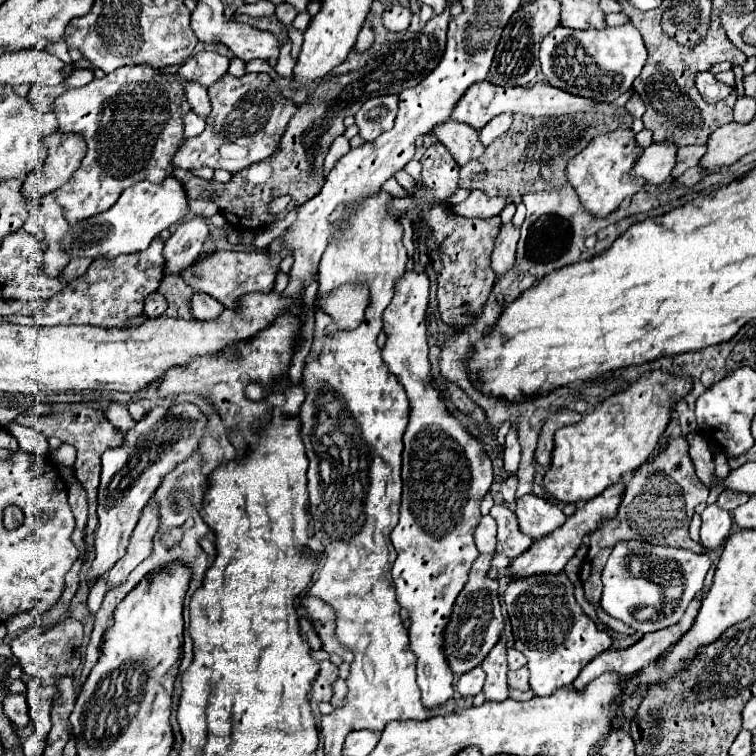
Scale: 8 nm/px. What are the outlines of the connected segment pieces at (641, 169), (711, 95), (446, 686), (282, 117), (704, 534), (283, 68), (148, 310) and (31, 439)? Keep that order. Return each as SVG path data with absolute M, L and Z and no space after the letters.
M653 143L631 167L629 177L643 179L645 185L663 185L665 181L671 179L675 153L677 153L677 147L673 147L671 143Z
M709 71L697 73L695 85L697 85L699 93L703 95L703 99L707 99L711 103L717 103L717 101L725 99L731 93L731 87L725 85L725 83L721 83L721 81L717 81Z
M405 273L403 281L395 287L395 297L391 305L383 313L385 333L389 335L383 347L383 361L399 377L409 397L409 425L403 435L403 501L401 501L401 517L397 527L391 531L391 543L397 551L397 559L393 563L391 575L397 591L397 603L409 613L409 641L411 651L417 657L417 683L421 689L421 701L427 707L435 707L453 697L453 671L447 663L443 645L445 645L445 629L459 597L461 589L467 583L467 573L473 561L479 557L479 551L473 543L473 533L481 521L479 503L491 487L493 481L493 465L487 457L483 445L471 437L461 421L447 409L441 391L435 387L435 377L431 373L429 347L425 335L425 311L429 301L429 279L425 273Z
M225 73L207 89L207 93L211 101L211 113L205 119L207 127L201 135L183 141L173 155L173 167L211 167L235 173L259 163L277 151L289 119L297 111L297 103L285 97L265 73L245 73L243 77Z
M707 505L701 513L701 543L707 551L713 551L725 543L731 531L731 515L717 505Z
M285 41L283 49L281 49L281 55L279 55L279 59L277 59L275 71L277 71L279 75L285 75L285 77L289 75L289 79L291 79L291 77L293 77L293 67L295 67L295 61L291 59L289 51L291 51L291 41Z
M151 293L149 297L145 297L145 309L143 309L145 315L149 315L149 317L159 317L159 315L165 313L165 309L167 309L167 301L165 301L163 295Z
M11 423L7 427L7 431L19 441L19 449L25 451L25 453L33 453L33 455L43 457L49 451L49 445L47 445L45 435L41 435L39 431L31 429L31 427L23 427L23 425Z

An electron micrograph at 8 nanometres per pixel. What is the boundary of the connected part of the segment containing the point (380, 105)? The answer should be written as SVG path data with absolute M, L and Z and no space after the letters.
M379 95L367 99L355 115L359 135L365 141L375 141L383 131L389 131L399 111L399 95Z

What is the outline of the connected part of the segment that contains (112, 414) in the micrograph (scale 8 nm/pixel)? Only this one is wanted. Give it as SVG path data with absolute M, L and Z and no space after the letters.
M111 401L111 403L109 403L109 407L107 407L107 411L105 411L105 415L107 415L107 419L109 419L115 427L119 427L119 429L121 429L121 433L125 433L131 425L135 425L135 421L131 419L129 409L127 409L127 405L125 405L125 403Z

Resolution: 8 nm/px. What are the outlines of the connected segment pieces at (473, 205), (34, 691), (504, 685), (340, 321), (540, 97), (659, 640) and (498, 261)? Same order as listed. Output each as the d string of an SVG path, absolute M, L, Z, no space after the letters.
M475 189L475 191L471 191L471 195L463 203L455 205L453 211L471 219L471 217L493 217L493 215L499 215L503 207L505 207L505 199L487 197L483 191Z
M29 681L27 685L27 699L29 699L29 715L31 723L35 727L35 733L39 737L47 737L53 721L51 721L51 697L57 693L57 689L43 687L39 681Z
M505 637L491 649L491 653L483 659L481 667L487 673L487 681L483 687L485 701L505 701L509 697L509 683L507 683L507 655L505 655Z
M343 287L337 293L321 299L321 309L333 317L329 331L335 329L355 329L363 321L363 311L367 307L367 289L359 287Z
M477 81L457 101L457 105L451 111L451 119L459 121L459 123L467 123L479 131L493 117L497 117L505 111L523 113L529 117L551 117L551 115L567 115L567 113L577 113L577 111L593 111L597 105L599 105L599 101L571 95L563 89L551 87L549 83L535 83L533 87L501 87L501 85L493 85L489 81Z
M699 593L691 603L689 603L689 607L687 607L687 611L683 613L683 617L679 619L679 623L675 623L675 625L671 625L671 627L667 627L667 629L663 629L663 631L653 631L653 633L645 633L637 643L633 643L631 647L627 647L627 649L607 649L605 653L601 653L599 657L595 657L581 673L579 673L579 677L577 677L577 681L573 683L575 685L575 689L583 689L583 685L589 685L595 677L599 677L603 671L611 671L611 669L615 669L617 673L623 673L623 677L627 677L627 675L631 675L631 673L635 673L635 671L639 671L639 669L643 669L643 665L647 665L647 663L651 663L651 661L655 661L663 651L667 651L667 647L671 647L689 627L691 627L691 623L693 623L693 619L697 617L697 611L699 611L699 607L701 607L701 601L703 601L703 593Z
M511 223L503 225L499 237L495 239L495 249L491 255L491 269L497 277L505 275L515 265L517 241L519 241L519 229L513 227Z

